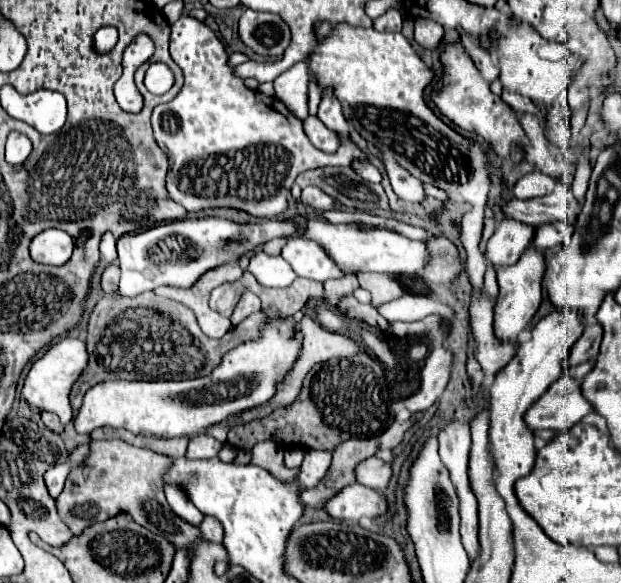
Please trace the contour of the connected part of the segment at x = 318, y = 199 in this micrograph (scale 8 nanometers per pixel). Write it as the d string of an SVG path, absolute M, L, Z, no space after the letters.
M304 187L302 189L302 201L314 209L320 209L320 211L328 211L334 207L334 199L318 187Z

